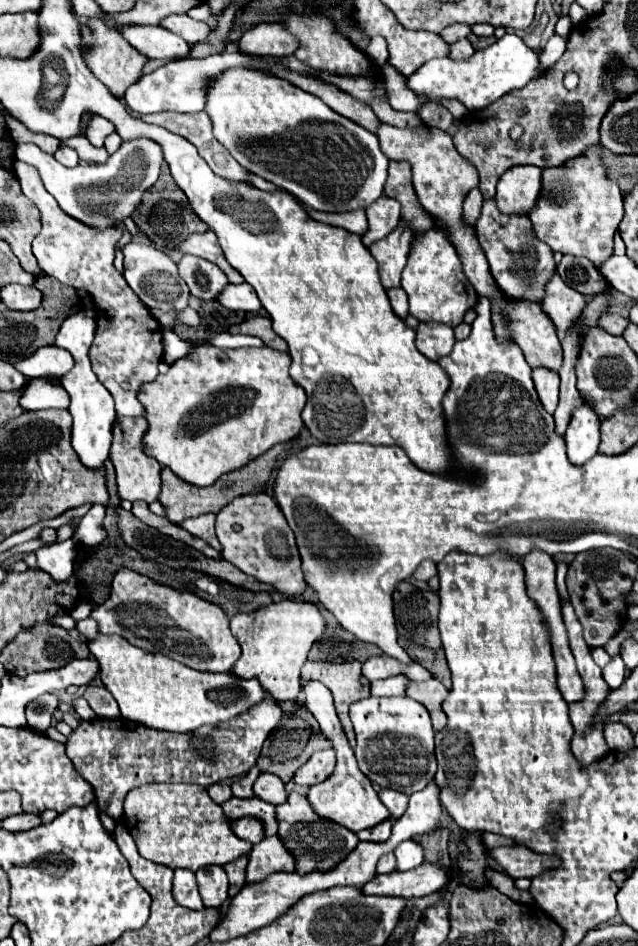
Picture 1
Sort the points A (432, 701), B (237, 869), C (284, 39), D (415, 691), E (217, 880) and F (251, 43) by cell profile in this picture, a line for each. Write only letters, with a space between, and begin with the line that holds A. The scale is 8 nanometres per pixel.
A D
B
C F
E

